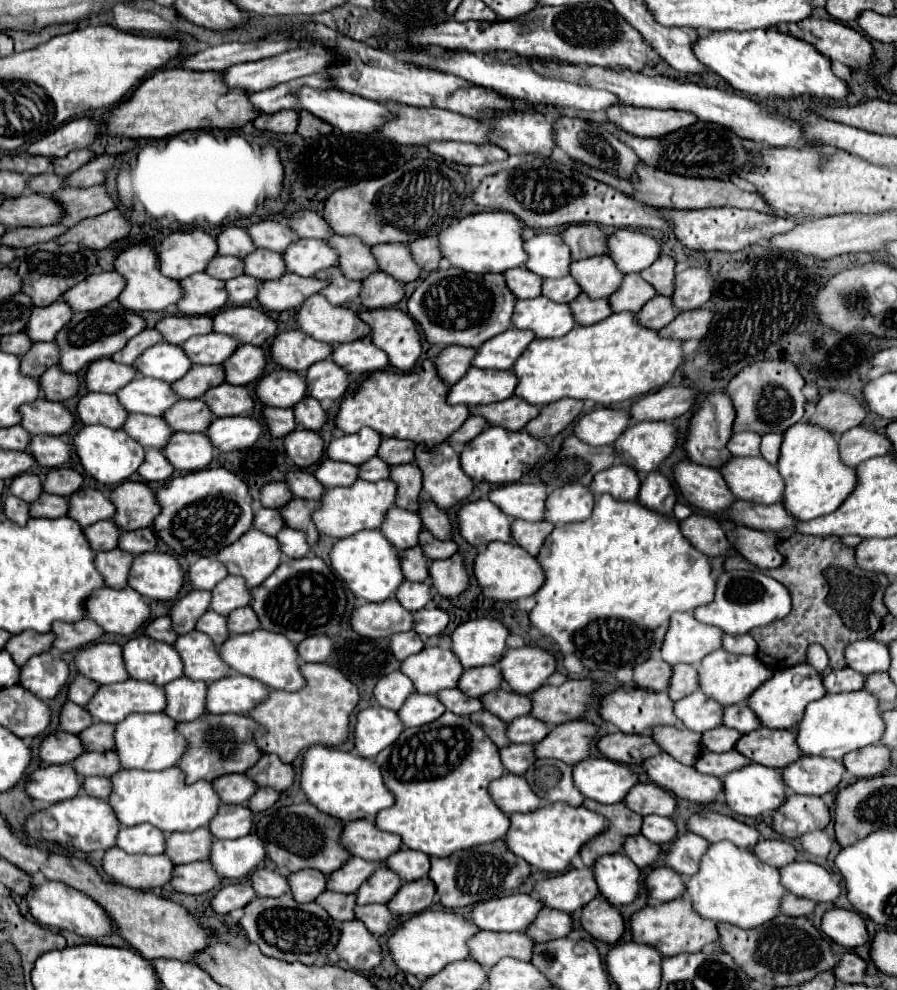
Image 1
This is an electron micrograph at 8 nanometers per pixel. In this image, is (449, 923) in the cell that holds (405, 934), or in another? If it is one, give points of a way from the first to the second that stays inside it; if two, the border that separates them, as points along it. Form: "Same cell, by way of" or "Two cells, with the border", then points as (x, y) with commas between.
Same cell, by way of (425, 920)

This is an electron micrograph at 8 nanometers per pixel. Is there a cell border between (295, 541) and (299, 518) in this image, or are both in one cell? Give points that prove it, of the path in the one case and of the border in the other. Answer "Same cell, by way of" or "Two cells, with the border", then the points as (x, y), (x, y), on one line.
Two cells, with the border (286, 527), (295, 529), (296, 531), (303, 531), (306, 534), (307, 542), (310, 544), (310, 547), (312, 547)

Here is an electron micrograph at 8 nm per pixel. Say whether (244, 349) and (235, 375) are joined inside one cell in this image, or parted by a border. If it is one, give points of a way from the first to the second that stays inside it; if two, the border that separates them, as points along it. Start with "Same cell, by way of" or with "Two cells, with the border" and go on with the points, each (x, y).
Same cell, by way of (243, 367), (243, 379)

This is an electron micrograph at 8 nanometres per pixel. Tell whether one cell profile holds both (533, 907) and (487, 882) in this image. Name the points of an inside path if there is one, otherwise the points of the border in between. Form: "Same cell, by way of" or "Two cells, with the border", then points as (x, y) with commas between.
Two cells, with the border (472, 907), (484, 901), (494, 900), (496, 899), (496, 897), (510, 895), (510, 893), (513, 892)

